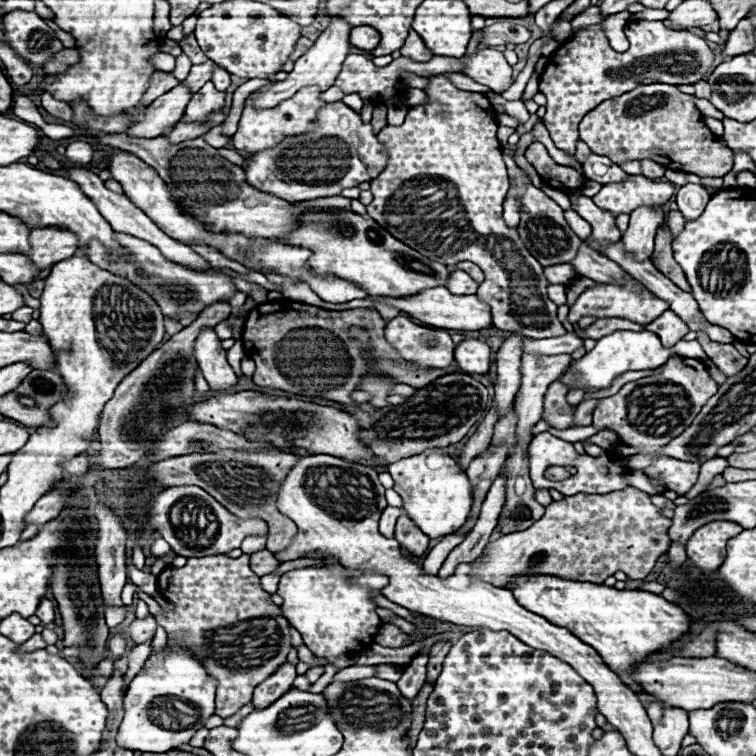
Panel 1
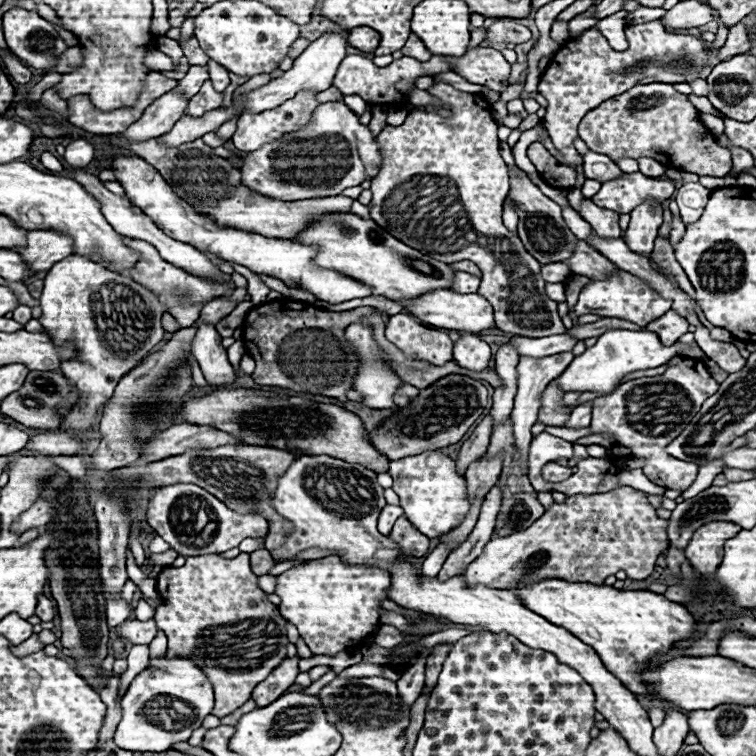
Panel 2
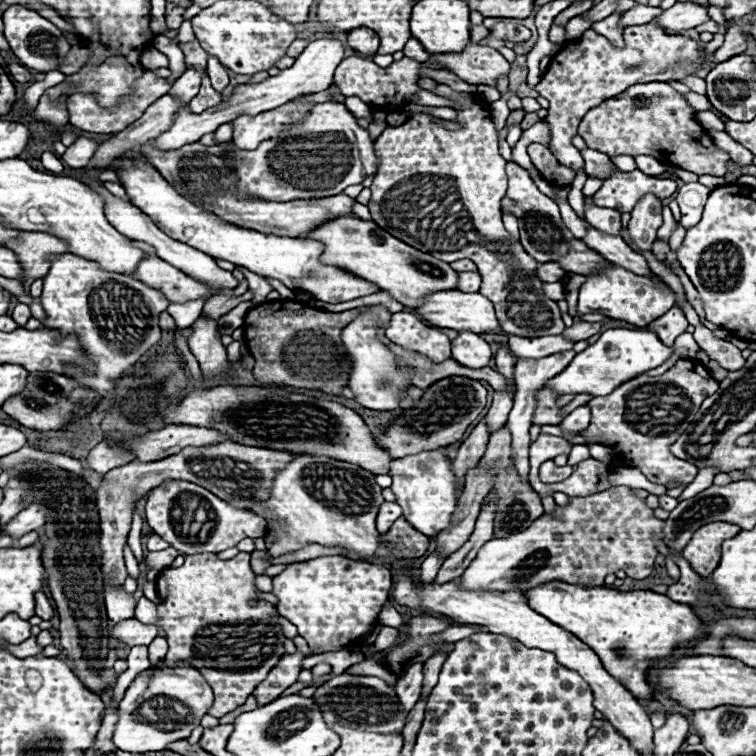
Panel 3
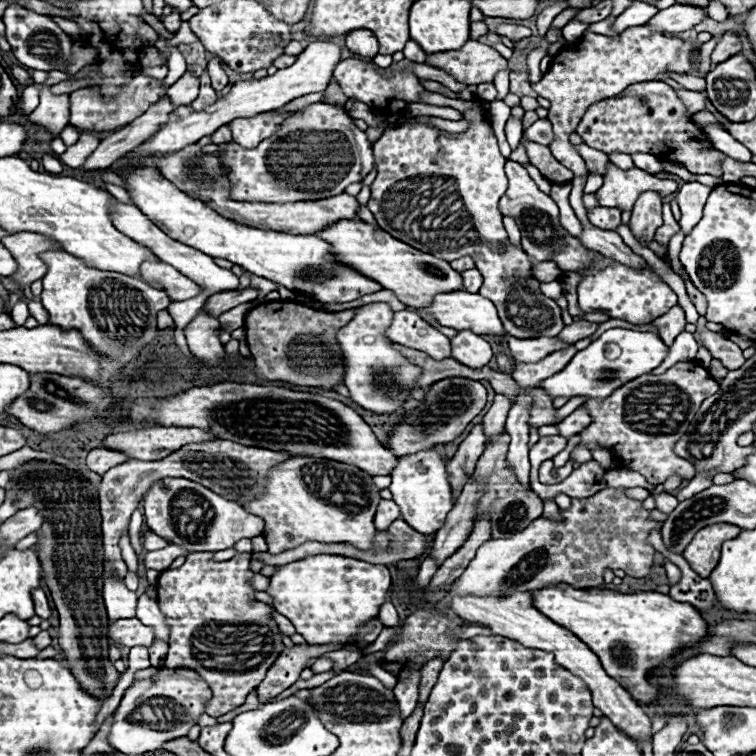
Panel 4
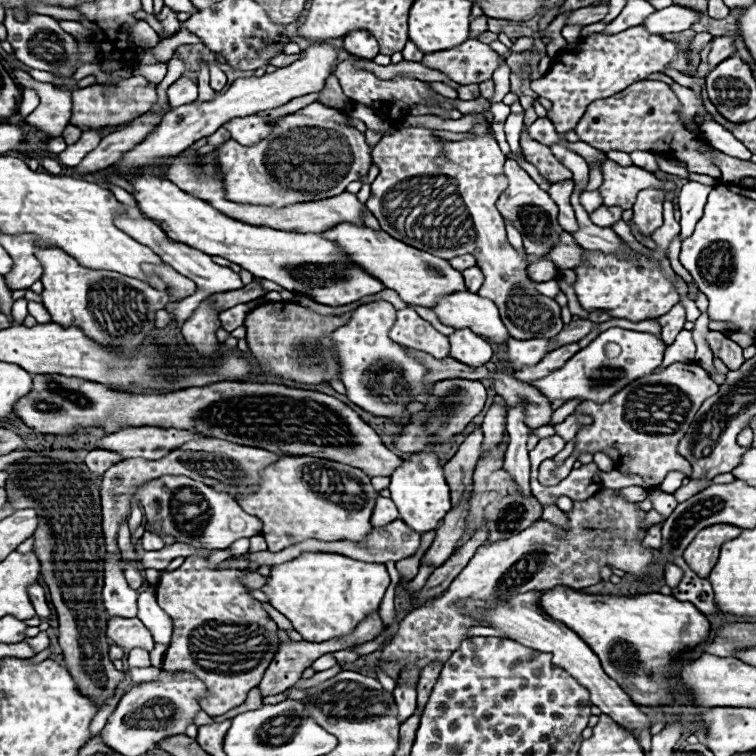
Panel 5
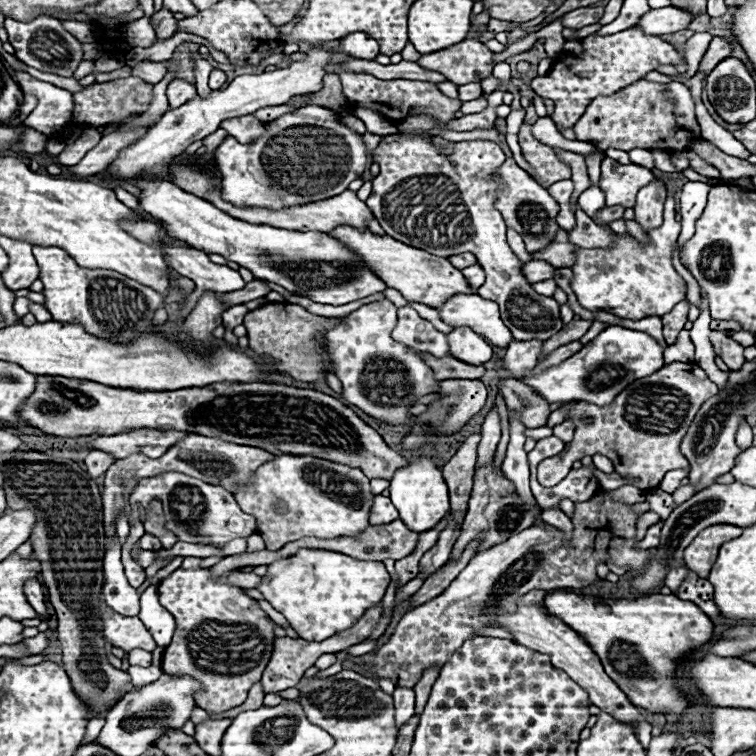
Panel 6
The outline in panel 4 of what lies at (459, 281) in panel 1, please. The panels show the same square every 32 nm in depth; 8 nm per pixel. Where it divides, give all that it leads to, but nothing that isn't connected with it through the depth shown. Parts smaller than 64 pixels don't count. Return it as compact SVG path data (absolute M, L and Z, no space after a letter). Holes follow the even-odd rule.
M476 268L462 272L462 290L478 292L480 286L482 286L482 274Z

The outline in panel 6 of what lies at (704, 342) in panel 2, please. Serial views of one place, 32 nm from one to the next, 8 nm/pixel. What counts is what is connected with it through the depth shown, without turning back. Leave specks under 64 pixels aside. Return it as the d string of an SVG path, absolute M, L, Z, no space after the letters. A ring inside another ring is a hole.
M712 330L710 342L714 346L716 356L720 356L730 370L738 370L742 366L742 362L746 362L746 358L744 358L744 346L740 346L736 340L732 340L726 332Z

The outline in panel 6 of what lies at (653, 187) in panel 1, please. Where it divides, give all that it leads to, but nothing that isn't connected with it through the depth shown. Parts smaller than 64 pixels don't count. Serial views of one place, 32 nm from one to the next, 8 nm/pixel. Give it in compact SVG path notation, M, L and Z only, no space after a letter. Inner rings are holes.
M612 158L602 160L602 178L600 190L606 196L608 206L624 206L632 208L636 202L636 194L642 186L654 182L654 174L642 166L628 164L622 166Z

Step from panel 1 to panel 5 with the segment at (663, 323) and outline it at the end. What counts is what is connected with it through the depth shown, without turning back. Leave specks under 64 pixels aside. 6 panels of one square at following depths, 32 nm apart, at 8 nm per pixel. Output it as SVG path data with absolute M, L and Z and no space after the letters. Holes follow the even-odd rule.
M676 304L668 314L658 318L658 324L662 328L662 340L670 346L674 342L674 338L678 336L680 330L684 330L686 324L686 310L682 304Z

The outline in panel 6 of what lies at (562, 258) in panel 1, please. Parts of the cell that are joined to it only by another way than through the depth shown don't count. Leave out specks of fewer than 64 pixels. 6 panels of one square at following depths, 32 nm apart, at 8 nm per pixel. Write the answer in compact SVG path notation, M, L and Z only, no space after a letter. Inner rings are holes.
M508 158L502 168L500 168L500 176L504 180L504 188L498 192L498 202L494 204L504 222L514 228L526 242L526 250L530 254L536 254L538 250L544 250L546 244L550 244L556 236L556 232L560 230L560 226L556 224L556 214L560 210L558 202L548 194L548 190L544 190L536 180L532 180L516 162L514 158Z

